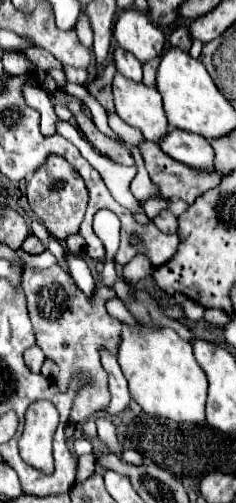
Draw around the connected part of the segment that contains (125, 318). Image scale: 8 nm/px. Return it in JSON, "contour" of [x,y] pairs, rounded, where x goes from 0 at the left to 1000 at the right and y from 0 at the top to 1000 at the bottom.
{"contour":[[[500,592],[462,596],[449,602],[449,614],[475,630],[547,648],[572,648],[581,644],[581,636],[559,628],[525,602]]]}

